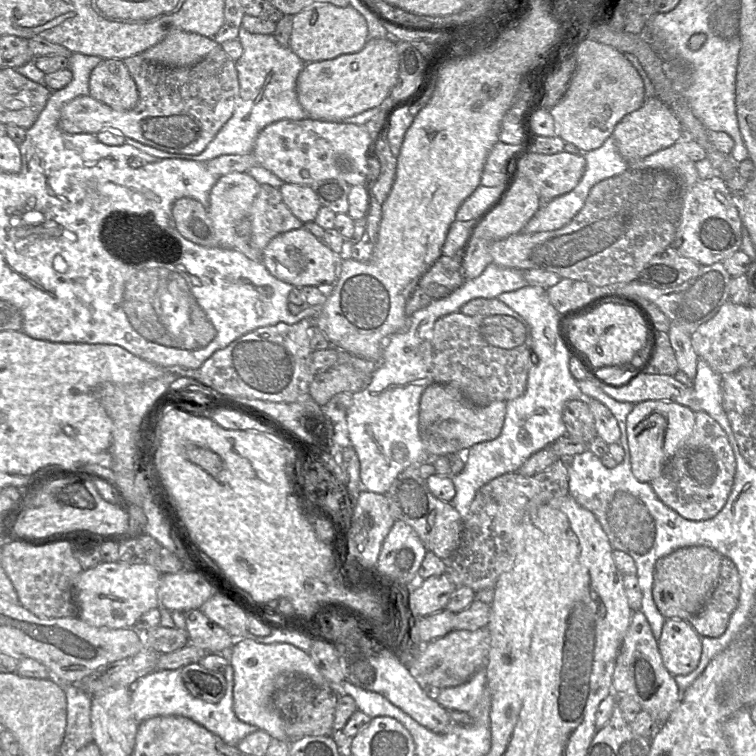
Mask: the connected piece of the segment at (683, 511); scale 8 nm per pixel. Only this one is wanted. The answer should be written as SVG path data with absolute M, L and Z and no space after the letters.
M703 410L695 412L693 432L684 444L664 464L660 475L649 484L658 498L682 517L700 521L716 516L726 504L734 484L736 459L728 437L721 425Z

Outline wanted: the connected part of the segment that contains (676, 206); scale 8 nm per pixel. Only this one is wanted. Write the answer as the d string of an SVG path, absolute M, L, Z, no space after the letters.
M628 168L625 172L619 175L604 179L595 184L591 188L582 209L564 227L557 230L536 233L526 233L521 231L506 238L493 241L490 249L492 262L502 267L514 268L518 270L541 269L550 271L558 274L561 278L585 281L596 286L609 286L617 283L629 283L638 280L638 277L644 266L655 255L673 245L675 240L676 226L681 212L682 195L682 188L678 180L672 174L657 169L639 170Z

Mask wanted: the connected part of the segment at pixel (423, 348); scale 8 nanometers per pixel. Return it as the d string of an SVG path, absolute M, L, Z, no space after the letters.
M497 298L487 299L483 309L476 315L468 316L460 311L450 313L439 318L433 328L432 336L420 344L420 355L431 373L434 382L449 385L459 390L470 402L485 406L493 401L508 401L521 396L526 389L527 376L530 368L530 355L532 351L531 329L527 321Z

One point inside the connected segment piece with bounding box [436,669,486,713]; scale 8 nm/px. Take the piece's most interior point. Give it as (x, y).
(462, 698)

